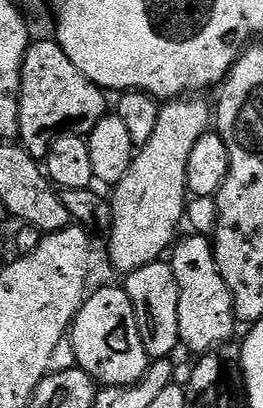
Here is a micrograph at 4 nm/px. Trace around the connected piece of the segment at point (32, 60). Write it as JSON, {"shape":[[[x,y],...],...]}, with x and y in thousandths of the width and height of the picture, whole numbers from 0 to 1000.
{"shape":[[[129,96],[95,127],[95,150],[80,164],[80,248],[72,250],[72,343],[99,375],[129,382],[141,397],[167,395],[186,377],[186,355],[236,328],[331,328],[407,282],[399,265],[403,228],[361,201],[346,201],[240,132],[240,123],[217,110],[213,96]]]}

